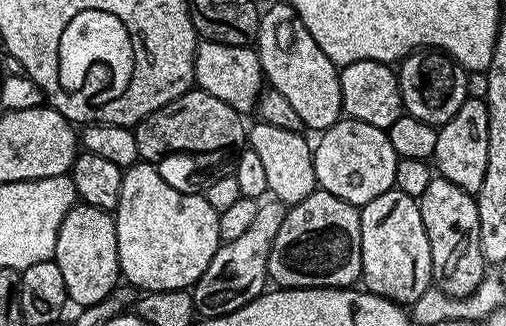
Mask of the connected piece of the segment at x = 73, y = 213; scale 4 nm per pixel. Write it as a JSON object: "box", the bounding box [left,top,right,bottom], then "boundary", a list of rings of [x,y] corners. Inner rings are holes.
{"box":[54,203,122,307],"boundary":[[[85,203],[72,207],[66,213],[66,221],[62,221],[62,229],[58,229],[54,258],[58,269],[62,269],[62,281],[66,281],[66,293],[73,304],[92,307],[102,302],[122,279],[115,218]]]}

